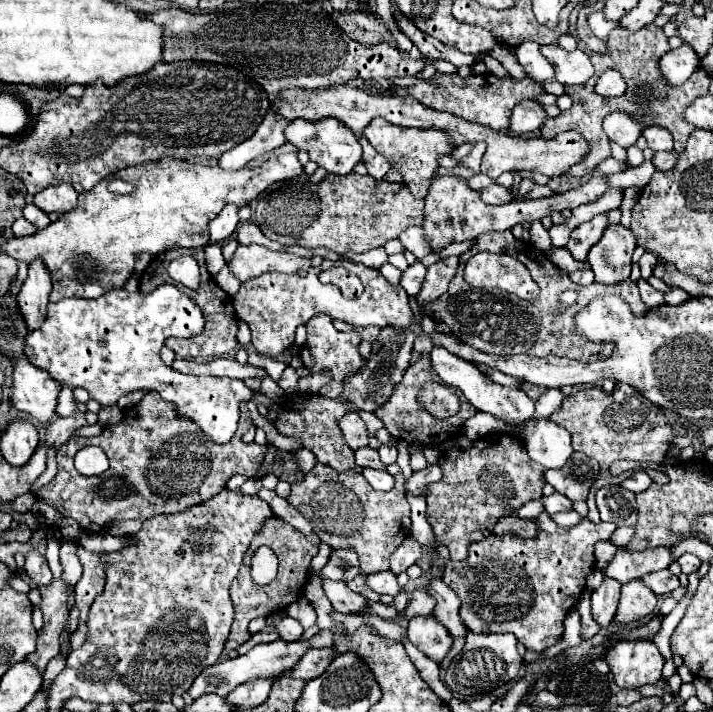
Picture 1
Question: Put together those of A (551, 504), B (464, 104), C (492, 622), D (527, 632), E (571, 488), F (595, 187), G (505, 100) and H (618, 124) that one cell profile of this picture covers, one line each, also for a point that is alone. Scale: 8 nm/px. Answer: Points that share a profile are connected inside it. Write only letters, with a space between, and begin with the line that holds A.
A
B G
C D
E
F
H

